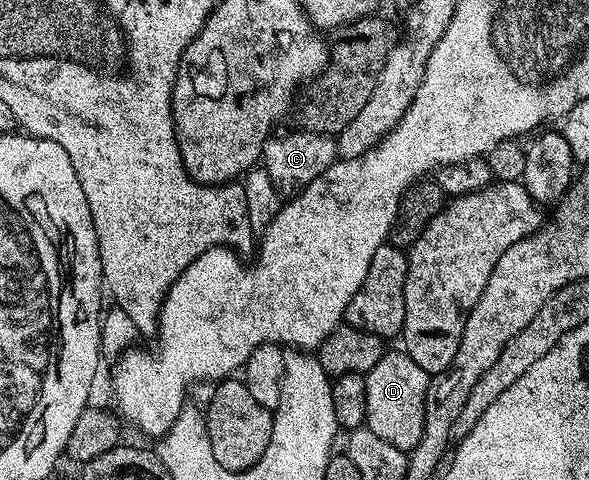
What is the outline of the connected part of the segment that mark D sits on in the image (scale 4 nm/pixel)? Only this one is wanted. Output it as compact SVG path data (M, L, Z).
M388 350L381 357L381 361L377 361L377 365L373 365L373 369L367 372L365 378L367 381L367 421L365 426L373 433L377 433L377 437L389 441L389 445L397 445L397 449L409 453L415 448L417 441L421 441L421 433L425 429L425 401L429 382L427 371L421 369L421 365L417 365L417 361L413 361L402 350Z

